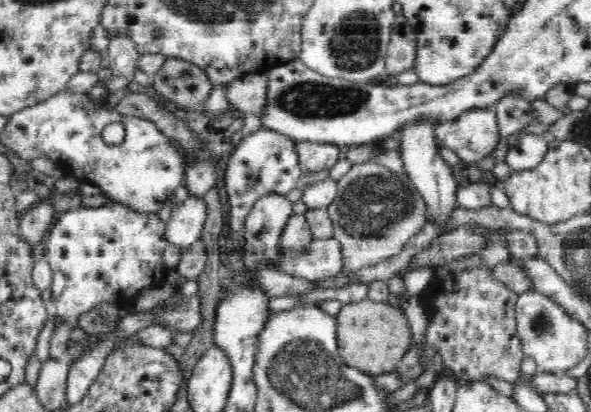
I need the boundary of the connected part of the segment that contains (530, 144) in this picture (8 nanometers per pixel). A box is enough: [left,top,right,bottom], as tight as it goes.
[505,130,548,170]

